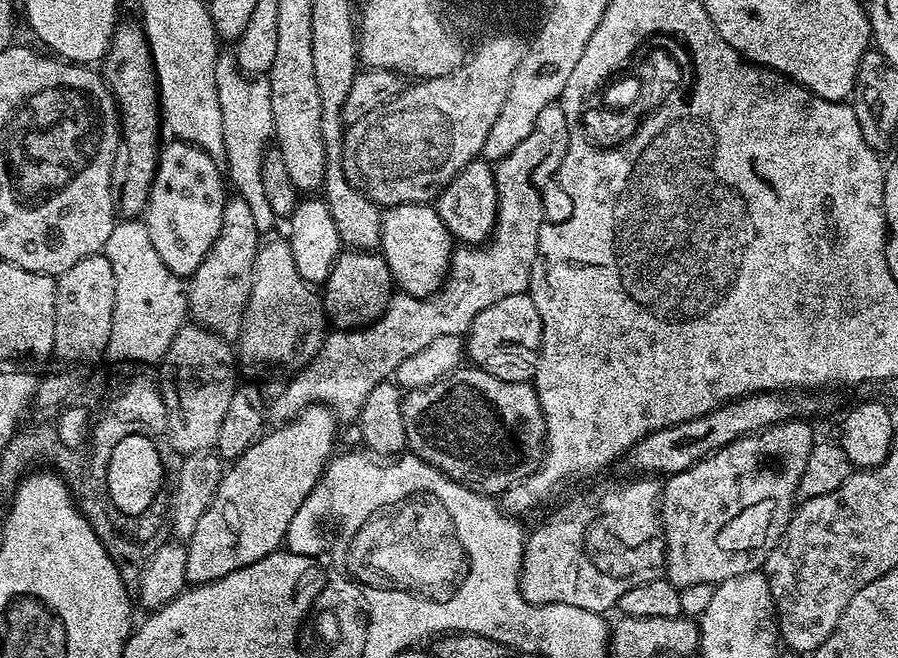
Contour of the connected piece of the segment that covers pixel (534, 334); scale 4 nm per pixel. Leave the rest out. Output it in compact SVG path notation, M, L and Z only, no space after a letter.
M519 292L486 306L466 333L466 356L473 365L484 372L494 374L506 382L531 381L536 374L536 363L540 361L542 342L542 318L538 318L538 306L532 297Z

